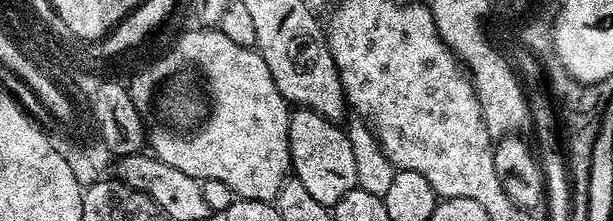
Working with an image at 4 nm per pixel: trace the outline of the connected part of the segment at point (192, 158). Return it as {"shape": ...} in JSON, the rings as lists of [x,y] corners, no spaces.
{"shape":[[[220,28],[205,29],[209,30],[187,31],[162,58],[155,59],[142,74],[134,76],[133,83],[128,83],[127,89],[131,100],[139,112],[141,121],[145,124],[148,149],[159,160],[163,160],[163,164],[171,164],[171,168],[179,168],[179,172],[187,172],[187,176],[198,180],[206,178],[223,180],[223,184],[227,184],[227,188],[231,188],[237,198],[273,202],[291,170],[291,159],[289,157],[290,103],[286,102],[285,97],[279,92],[279,88],[275,88],[275,80],[260,52],[252,46],[240,46],[234,44],[232,40],[227,40],[227,36],[223,36]]]}

